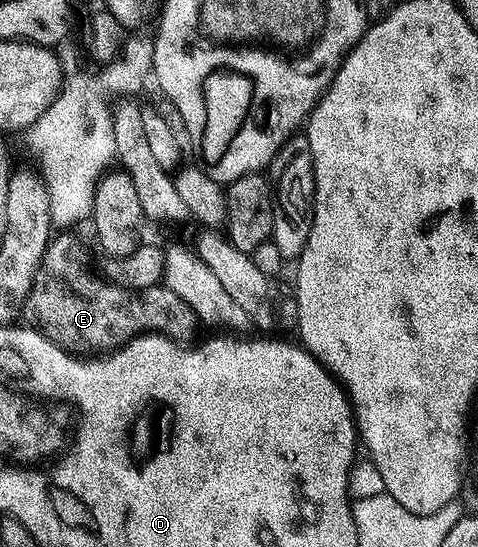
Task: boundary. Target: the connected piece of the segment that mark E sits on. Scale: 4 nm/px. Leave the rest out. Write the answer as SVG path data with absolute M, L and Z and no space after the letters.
M66 234L58 235L46 247L32 290L22 307L22 316L29 327L71 354L98 354L113 349L116 342L143 334L169 336L179 342L193 341L190 339L194 331L200 328L199 318L183 298L165 286L131 292L129 288L117 288L97 275L90 276L85 262L74 253L73 242Z

